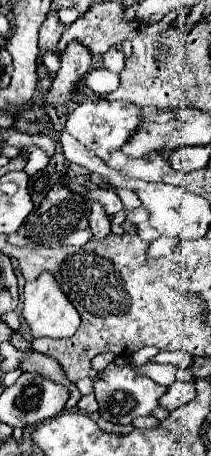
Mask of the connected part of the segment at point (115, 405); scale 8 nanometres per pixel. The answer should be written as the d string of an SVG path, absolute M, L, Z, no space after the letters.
M110 363L96 377L98 379L94 381L94 395L96 395L96 401L100 405L98 413L104 419L108 419L112 423L120 423L120 425L130 425L130 421L134 417L150 415L150 411L154 407L158 407L158 399L166 393L166 387L162 387L156 381L152 381L150 377L142 375L132 365L114 365L114 363Z

